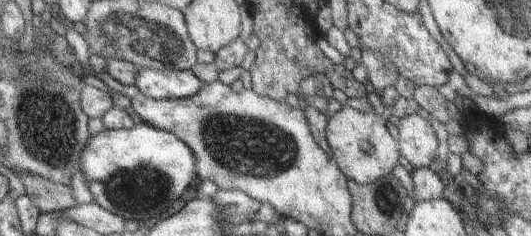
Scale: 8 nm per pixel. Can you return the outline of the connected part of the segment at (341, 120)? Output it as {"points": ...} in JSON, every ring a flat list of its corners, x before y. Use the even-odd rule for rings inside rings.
{"points":[[347,105,342,106,327,117,325,138,340,173,347,180,354,180,359,184,369,184,384,177,398,162,397,142,386,130,384,115,375,112,359,112]]}

